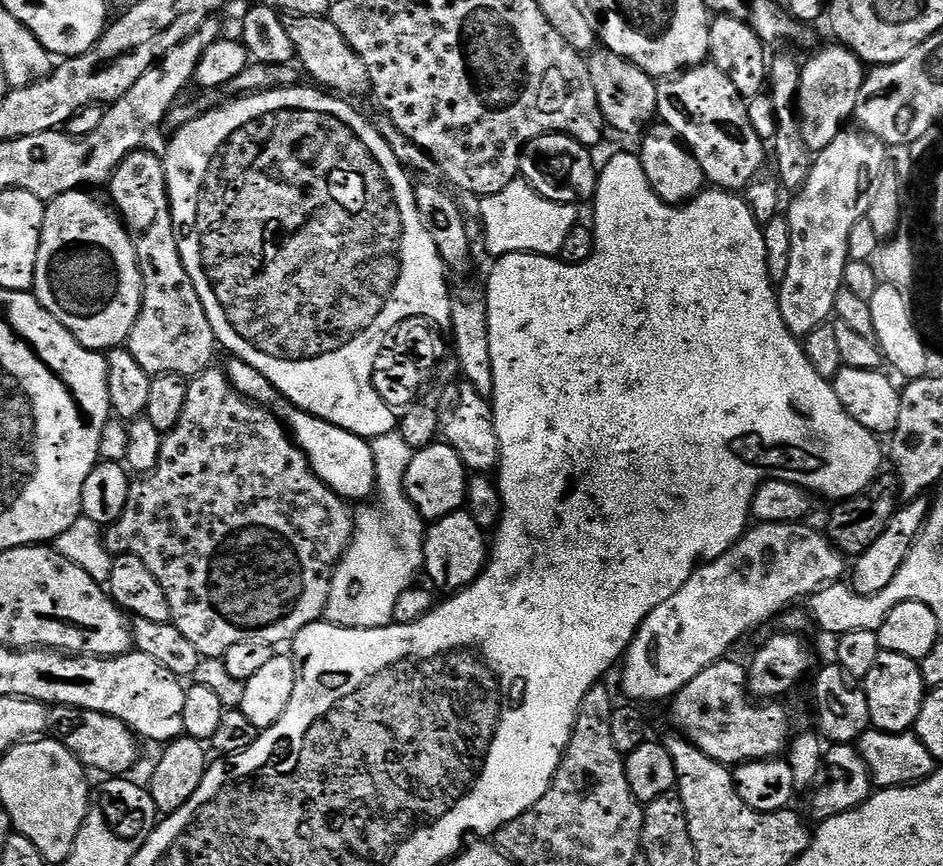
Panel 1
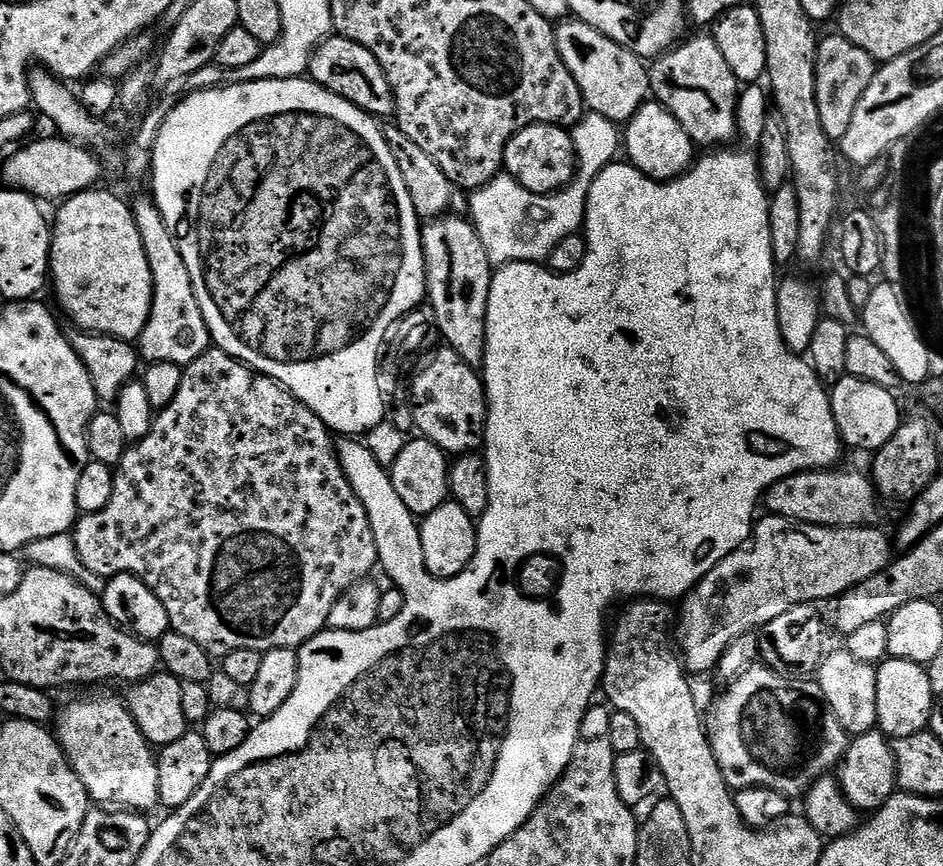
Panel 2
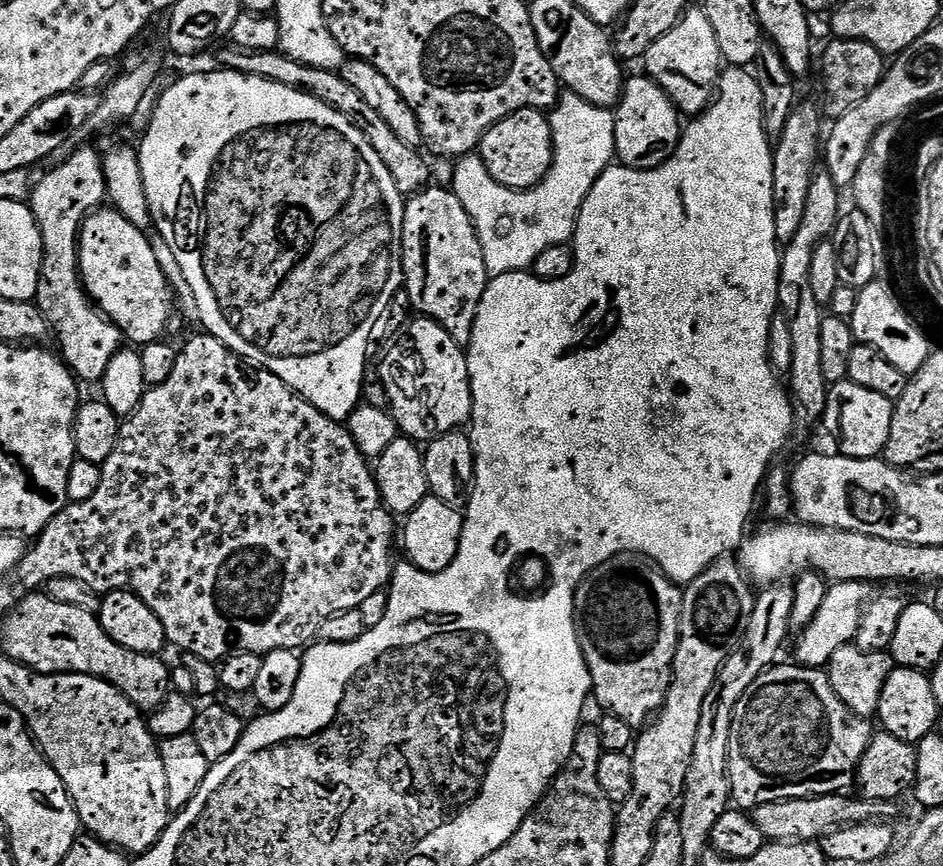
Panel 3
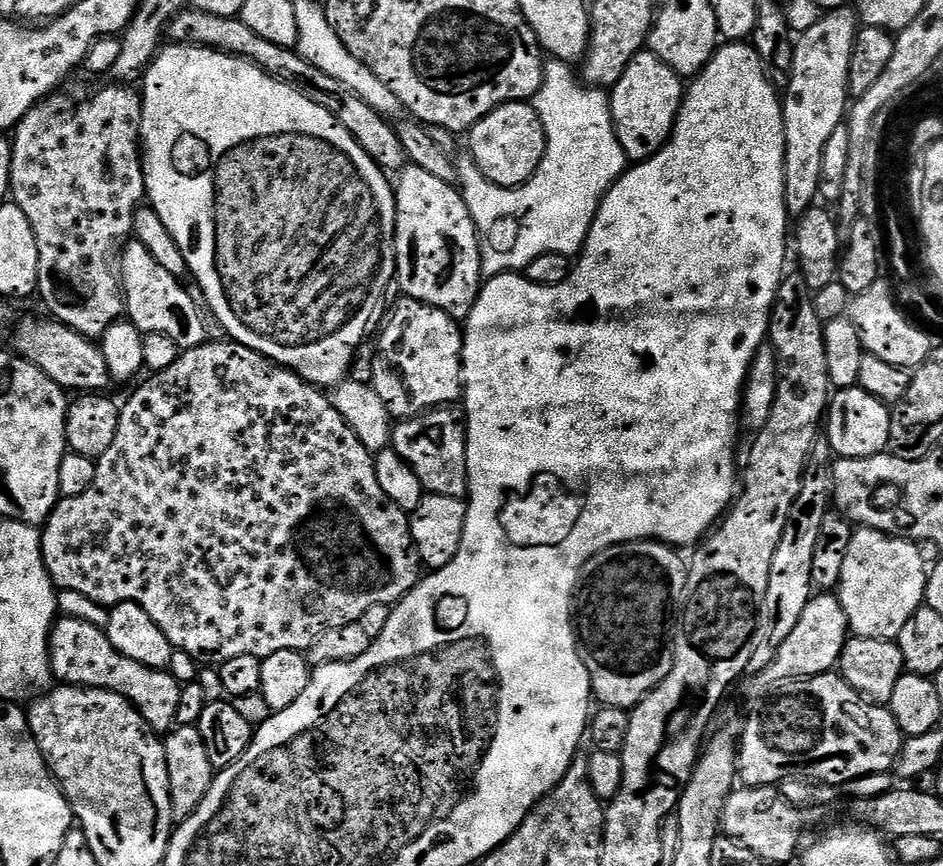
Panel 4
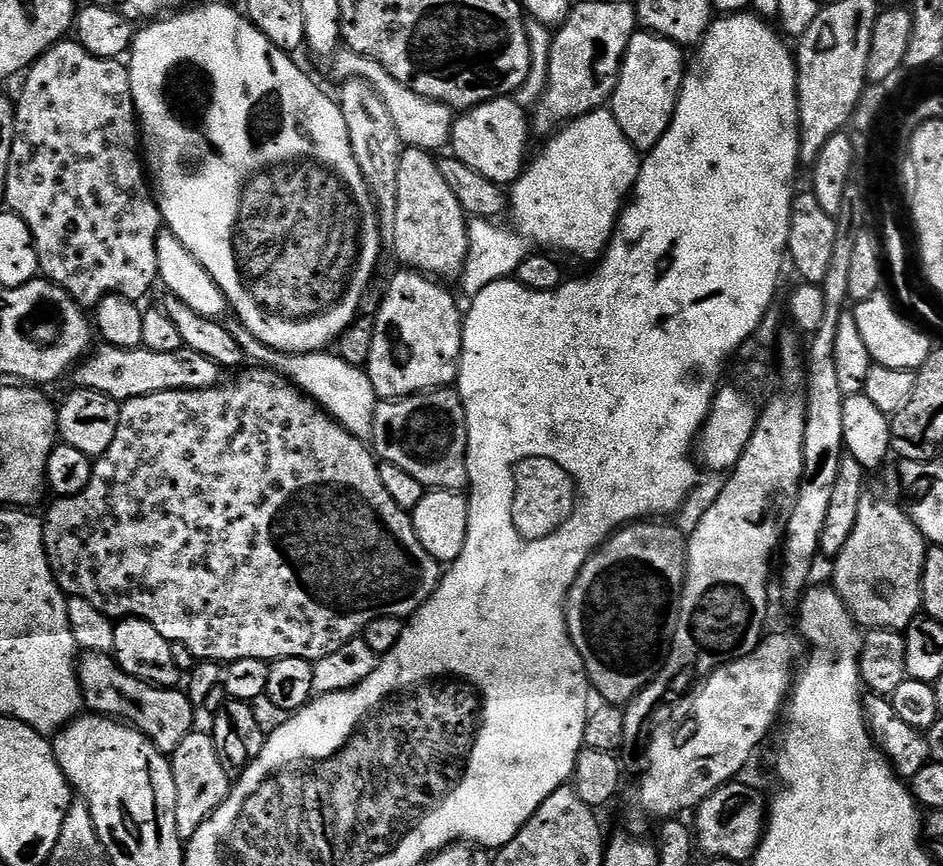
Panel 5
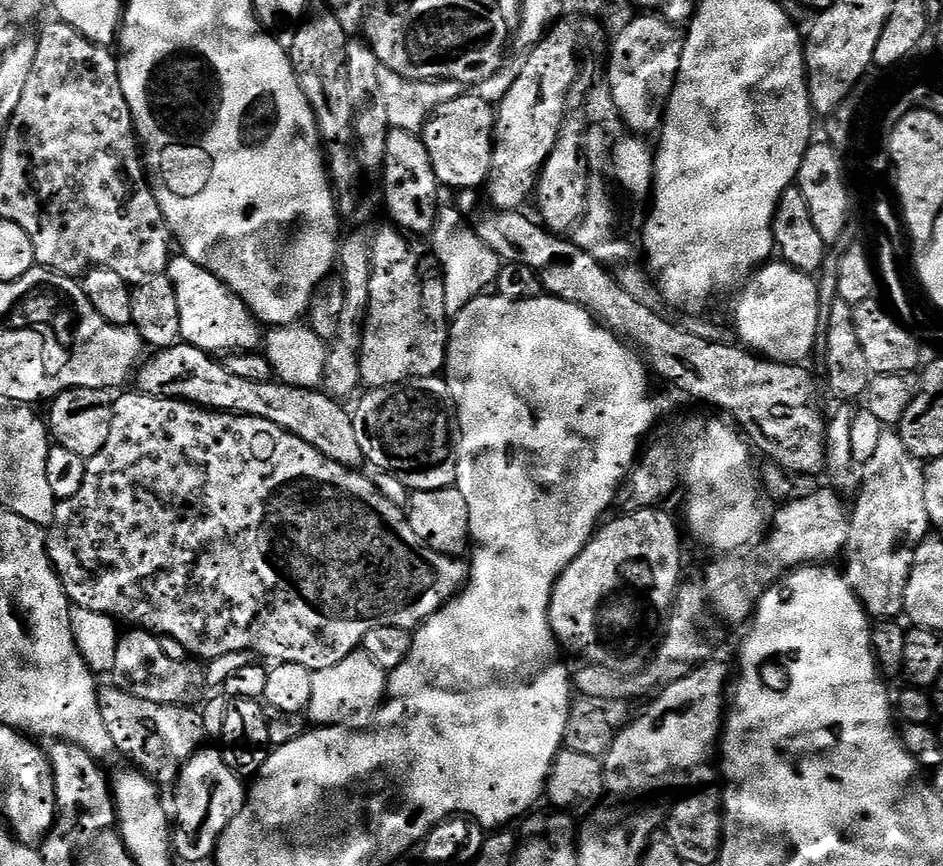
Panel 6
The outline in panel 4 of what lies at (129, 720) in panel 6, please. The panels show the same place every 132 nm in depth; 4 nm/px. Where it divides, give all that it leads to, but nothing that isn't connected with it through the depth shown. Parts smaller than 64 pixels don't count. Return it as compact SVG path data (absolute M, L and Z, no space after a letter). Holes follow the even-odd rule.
M57 619L52 625L50 655L52 675L61 685L104 688L108 692L125 696L140 711L140 717L145 720L153 733L167 734L172 731L176 724L182 685L172 677L171 671L142 666L142 662L134 662L118 654L118 650L110 646L110 638L105 629L81 620Z

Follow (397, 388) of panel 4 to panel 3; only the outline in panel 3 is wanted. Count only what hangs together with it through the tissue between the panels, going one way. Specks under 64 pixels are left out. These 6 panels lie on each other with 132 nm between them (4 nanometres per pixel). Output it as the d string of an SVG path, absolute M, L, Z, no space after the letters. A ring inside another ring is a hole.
M415 318L408 324L408 329L404 332L400 344L396 344L384 356L384 364L379 365L380 374L384 378L384 385L388 391L388 402L392 417L396 419L396 427L407 439L417 442L431 442L440 436L445 436L448 432L454 432L463 429L472 419L472 383L470 382L470 370L468 369L468 358L465 349L454 338L450 336L447 330L436 320L427 318Z

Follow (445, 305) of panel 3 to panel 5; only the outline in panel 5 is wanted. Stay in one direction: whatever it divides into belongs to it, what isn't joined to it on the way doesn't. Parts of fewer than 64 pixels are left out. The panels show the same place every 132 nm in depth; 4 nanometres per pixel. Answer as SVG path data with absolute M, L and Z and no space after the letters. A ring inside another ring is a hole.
M405 147L400 154L400 161L398 162L398 202L394 210L394 222L390 229L392 235L392 248L396 251L396 256L401 260L403 267L408 270L415 270L424 273L426 276L439 278L441 281L449 282L448 280L455 281L460 273L464 270L464 263L468 260L468 226L470 223L469 217L466 215L464 207L458 202L458 198L454 198L450 186L446 186L446 178L442 178L440 173L440 165L434 159L432 161L433 153L422 148Z

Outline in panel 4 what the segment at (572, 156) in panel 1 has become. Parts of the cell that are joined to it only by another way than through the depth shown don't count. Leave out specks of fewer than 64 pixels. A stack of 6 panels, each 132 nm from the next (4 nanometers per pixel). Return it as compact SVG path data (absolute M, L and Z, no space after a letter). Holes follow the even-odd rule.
M528 102L503 104L483 116L467 133L467 151L478 170L499 188L525 184L538 170L546 150L546 134L535 107Z

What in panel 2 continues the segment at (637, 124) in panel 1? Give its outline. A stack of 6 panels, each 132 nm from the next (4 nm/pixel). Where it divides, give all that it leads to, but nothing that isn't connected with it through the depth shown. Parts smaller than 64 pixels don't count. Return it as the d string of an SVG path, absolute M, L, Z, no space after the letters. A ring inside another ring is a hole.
M565 18L555 25L558 54L570 70L588 112L602 114L617 122L627 122L649 99L648 68L641 57L618 42L606 38L594 26L575 18Z

